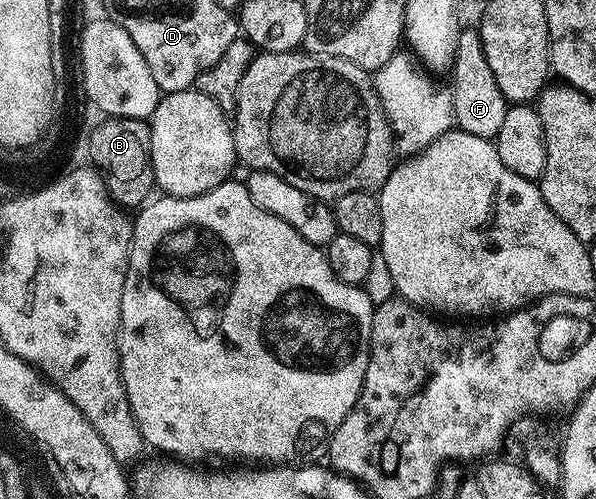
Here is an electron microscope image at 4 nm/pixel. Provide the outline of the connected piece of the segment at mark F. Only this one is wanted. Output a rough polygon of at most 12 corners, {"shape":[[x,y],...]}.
{"shape":[[478,30],[449,68],[455,127],[494,140],[509,104]]}

